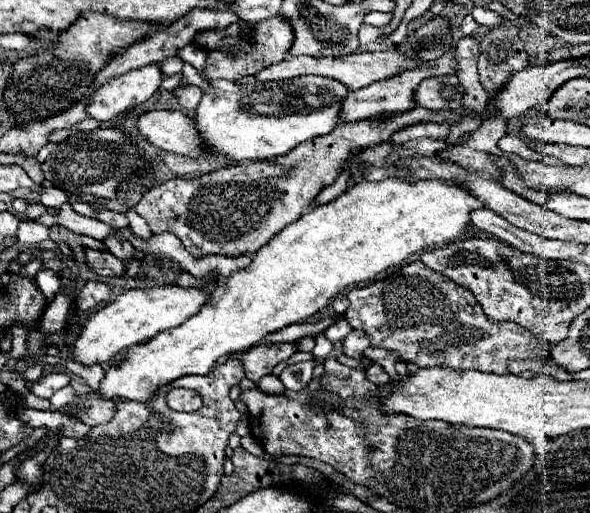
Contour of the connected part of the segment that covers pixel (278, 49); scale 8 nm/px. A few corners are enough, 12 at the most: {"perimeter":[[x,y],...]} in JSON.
{"perimeter":[[255,23],[255,47],[227,57],[211,51],[205,79],[237,81],[285,59],[291,27]]}

